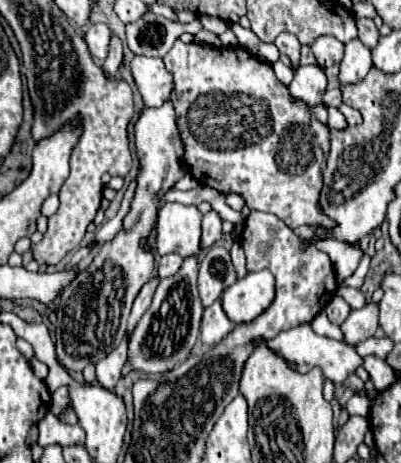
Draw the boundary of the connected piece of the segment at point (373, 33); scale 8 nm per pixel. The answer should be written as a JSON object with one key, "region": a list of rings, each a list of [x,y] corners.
{"region":[[[357,18],[357,28],[359,28],[359,40],[373,50],[379,40],[379,30],[371,18]]]}

